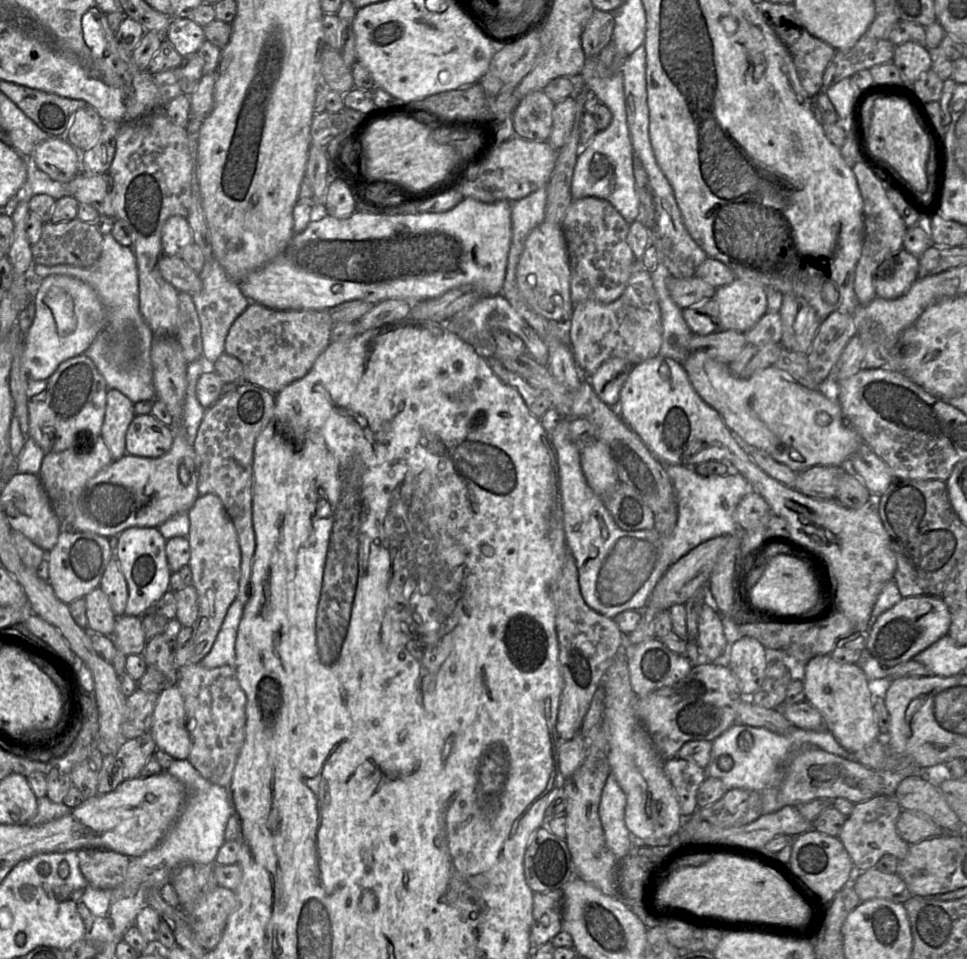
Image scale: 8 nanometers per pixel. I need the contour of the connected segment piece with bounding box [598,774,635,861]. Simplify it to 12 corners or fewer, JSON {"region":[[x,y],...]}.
{"region":[[610,774],[598,812],[619,861],[635,843],[625,824],[624,791]]}

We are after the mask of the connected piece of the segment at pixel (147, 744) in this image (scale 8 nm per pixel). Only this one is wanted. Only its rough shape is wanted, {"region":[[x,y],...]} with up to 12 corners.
{"region":[[150,732],[126,740],[115,755],[124,780],[138,777],[155,750]]}

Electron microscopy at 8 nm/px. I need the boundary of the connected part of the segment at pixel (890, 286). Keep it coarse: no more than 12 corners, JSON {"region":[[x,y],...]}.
{"region":[[901,249],[877,297],[896,299],[918,279],[918,258]]}

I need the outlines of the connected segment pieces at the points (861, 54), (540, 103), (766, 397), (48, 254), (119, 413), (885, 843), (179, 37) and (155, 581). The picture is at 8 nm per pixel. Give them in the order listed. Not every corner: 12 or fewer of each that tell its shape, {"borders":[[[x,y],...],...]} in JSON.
{"borders":[[[863,35],[836,51],[821,91],[859,70],[891,62],[895,45]],[[543,90],[516,105],[514,134],[547,141],[555,103]],[[682,366],[733,435],[800,473],[864,444],[833,394],[775,366]],[[77,218],[43,225],[31,246],[45,266],[89,268],[103,238]],[[107,391],[100,436],[114,460],[126,454],[134,403]],[[894,794],[855,804],[838,835],[857,872],[909,844]],[[173,17],[164,35],[182,56],[206,38],[191,18]],[[156,527],[118,535],[124,615],[142,617],[170,589]]]}

